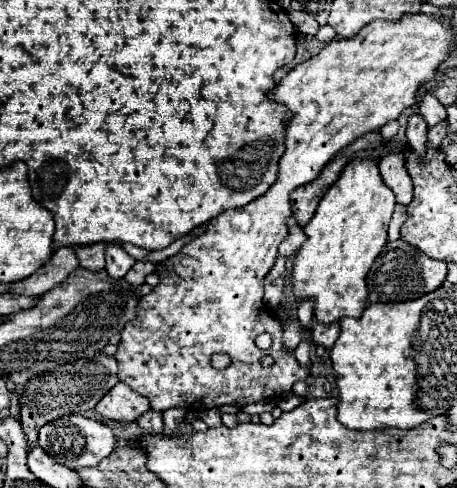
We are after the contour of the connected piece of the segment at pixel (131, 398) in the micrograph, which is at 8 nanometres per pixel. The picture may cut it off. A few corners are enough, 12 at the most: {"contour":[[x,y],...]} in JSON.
{"contour":[[118,382],[98,404],[96,414],[134,422],[150,410],[150,400]]}

